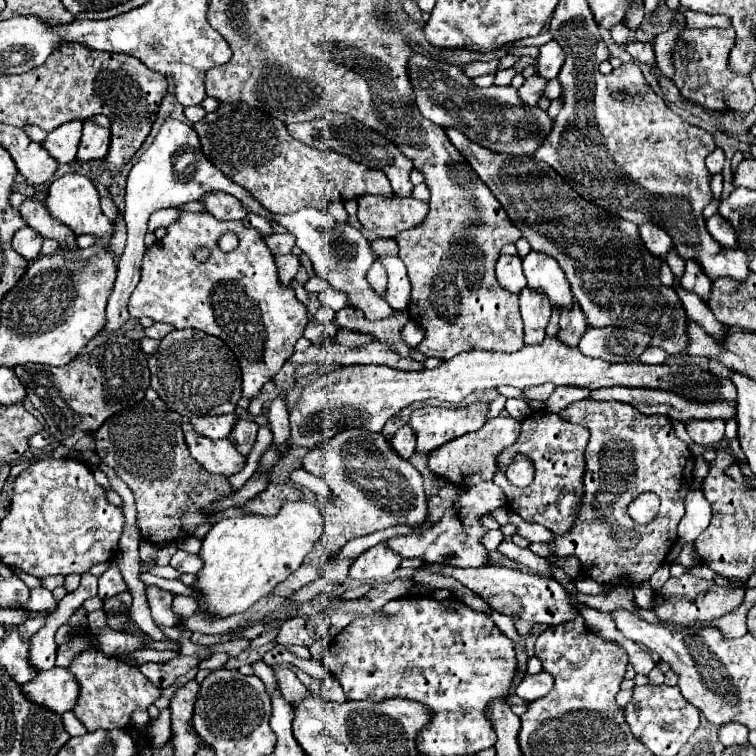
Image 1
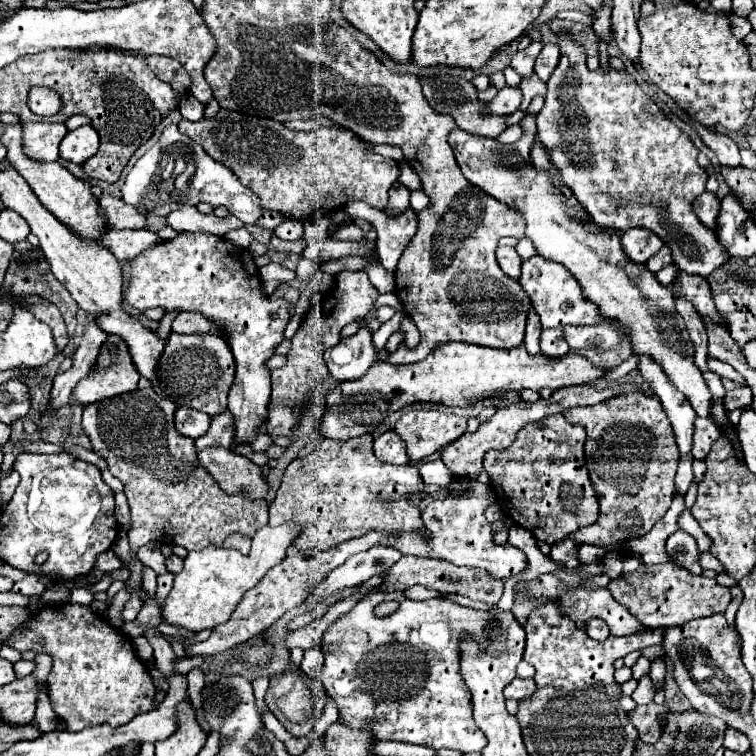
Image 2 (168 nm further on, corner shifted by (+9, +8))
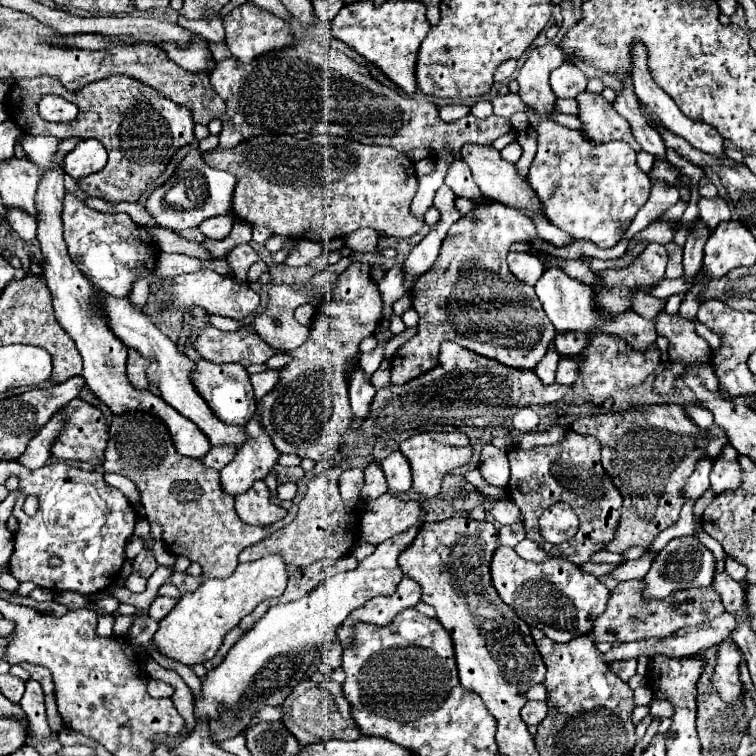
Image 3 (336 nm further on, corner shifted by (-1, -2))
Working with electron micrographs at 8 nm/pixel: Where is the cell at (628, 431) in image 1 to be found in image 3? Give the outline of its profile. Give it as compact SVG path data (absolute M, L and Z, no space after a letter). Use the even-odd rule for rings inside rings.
M646 404L622 414L576 418L570 428L578 434L600 440L602 466L624 498L616 536L604 546L604 550L618 554L634 544L650 546L662 530L670 528L678 520L684 504L684 500L680 500L680 488L684 488L696 460L712 446L716 458L722 446L728 442L724 430L716 424L714 438L710 438L710 432L702 432L686 416L680 404Z

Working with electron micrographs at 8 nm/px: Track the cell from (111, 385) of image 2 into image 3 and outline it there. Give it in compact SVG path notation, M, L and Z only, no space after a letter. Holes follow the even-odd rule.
M136 350L128 352L128 364L126 364L126 372L128 372L128 380L136 390L146 390L148 388L148 380L144 376L144 370L148 366L148 360L142 358Z

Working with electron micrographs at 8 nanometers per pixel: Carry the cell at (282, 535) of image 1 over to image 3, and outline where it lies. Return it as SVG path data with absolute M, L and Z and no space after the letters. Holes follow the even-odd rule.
M278 552L262 556L254 562L238 564L236 572L228 578L202 576L202 584L178 600L172 612L160 622L160 628L152 640L164 656L170 656L186 666L202 664L216 654L224 636L262 600L280 596L286 588L286 580L286 562Z

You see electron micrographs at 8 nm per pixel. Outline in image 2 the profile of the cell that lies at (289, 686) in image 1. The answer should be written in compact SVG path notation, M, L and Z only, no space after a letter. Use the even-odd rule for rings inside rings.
M284 672L278 674L270 680L270 688L266 692L266 704L270 712L282 722L282 726L292 734L292 736L306 736L312 732L318 716L324 710L324 704L328 700L328 694L322 686L320 680L314 680L306 676L304 672Z

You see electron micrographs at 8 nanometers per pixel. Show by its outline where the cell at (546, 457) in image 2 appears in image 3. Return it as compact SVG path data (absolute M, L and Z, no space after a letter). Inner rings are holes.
M568 430L562 442L552 446L536 446L532 450L514 448L508 452L508 460L510 482L506 486L506 492L524 516L526 538L538 542L552 556L568 556L568 560L572 560L574 564L588 562L594 552L602 550L614 538L620 520L622 496L600 464L600 442L596 438ZM556 502L570 504L580 518L580 528L574 538L558 546L544 542L538 528L538 518L542 516L542 512Z

